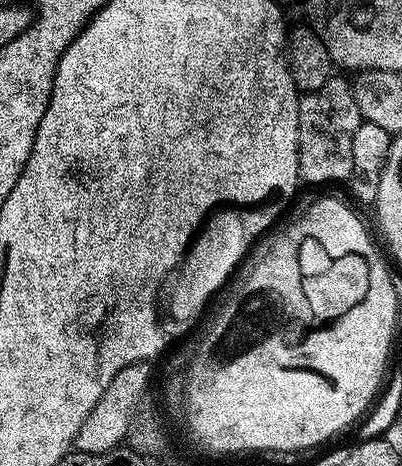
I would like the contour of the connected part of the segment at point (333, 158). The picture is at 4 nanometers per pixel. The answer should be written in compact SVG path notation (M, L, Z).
M340 74L329 77L319 90L304 93L299 99L299 174L304 183L337 184L351 174L351 145L355 130L363 123L355 106L352 83Z

